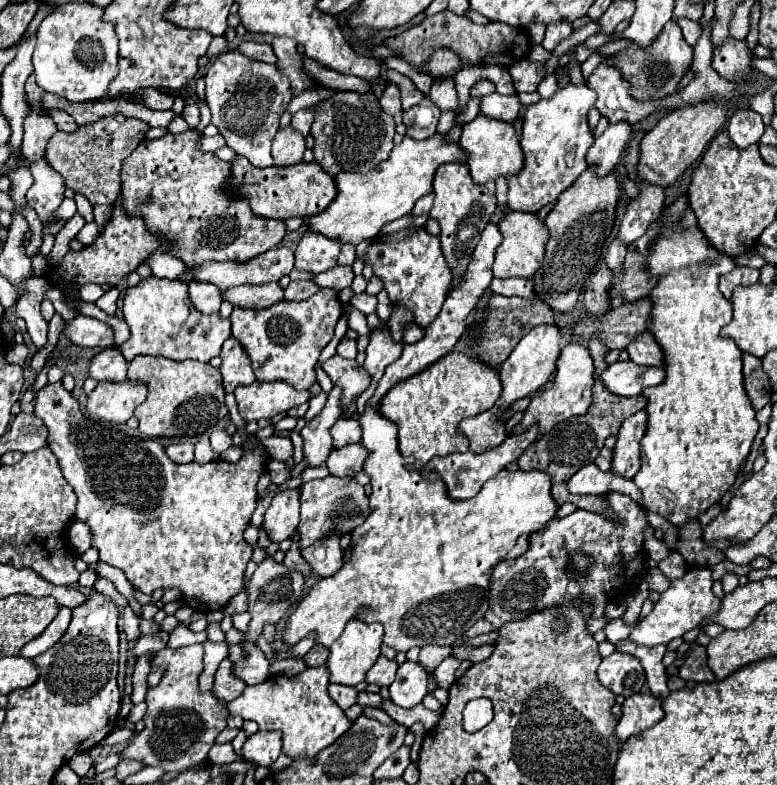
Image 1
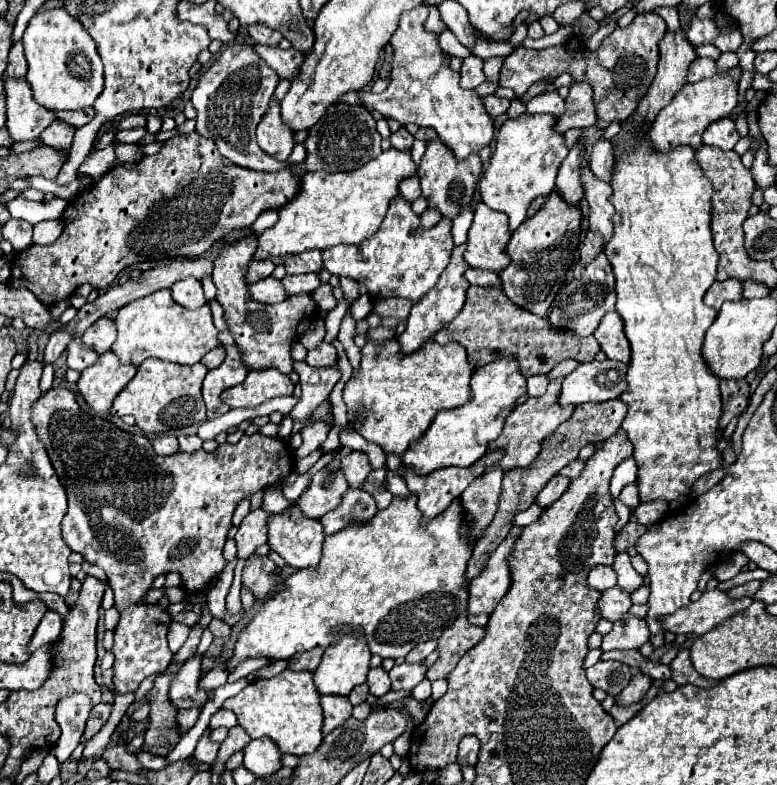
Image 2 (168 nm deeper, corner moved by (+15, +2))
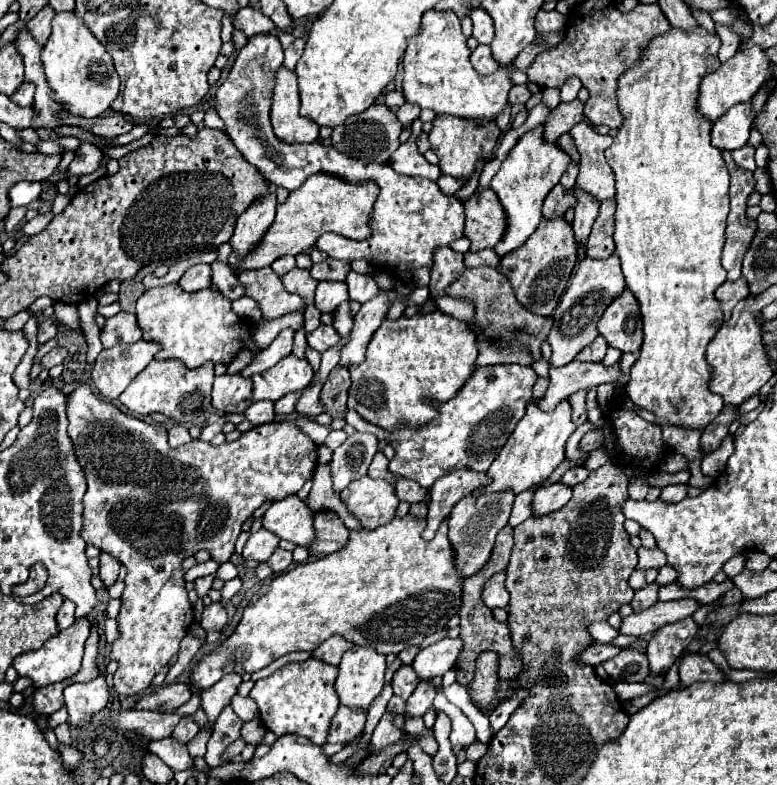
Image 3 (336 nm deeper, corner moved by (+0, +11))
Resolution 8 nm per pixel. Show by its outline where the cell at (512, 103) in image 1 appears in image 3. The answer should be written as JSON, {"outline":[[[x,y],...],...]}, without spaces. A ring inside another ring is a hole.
{"outline":[[[522,84],[522,86],[514,86],[514,88],[510,90],[508,102],[510,102],[510,104],[526,104],[528,98],[530,98],[530,90]]]}

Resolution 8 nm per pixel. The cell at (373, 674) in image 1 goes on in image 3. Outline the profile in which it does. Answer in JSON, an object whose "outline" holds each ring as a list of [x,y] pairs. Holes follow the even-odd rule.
{"outline":[[[400,666],[400,670],[396,670],[394,678],[392,678],[392,686],[394,686],[394,694],[408,700],[410,694],[416,690],[420,678],[416,676],[412,666]]]}

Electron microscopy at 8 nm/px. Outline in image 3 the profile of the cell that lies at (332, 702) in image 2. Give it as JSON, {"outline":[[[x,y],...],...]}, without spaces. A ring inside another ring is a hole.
{"outline":[[[338,708],[336,716],[332,718],[328,742],[332,744],[352,742],[364,730],[364,722],[366,722],[366,712],[348,712],[348,708]]]}

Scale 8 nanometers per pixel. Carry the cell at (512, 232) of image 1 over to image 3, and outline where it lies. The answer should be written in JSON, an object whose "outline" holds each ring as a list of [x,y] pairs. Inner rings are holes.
{"outline":[[[490,188],[476,192],[464,202],[464,212],[464,236],[470,240],[470,250],[478,252],[484,248],[494,248],[506,228],[506,216],[498,196]]]}

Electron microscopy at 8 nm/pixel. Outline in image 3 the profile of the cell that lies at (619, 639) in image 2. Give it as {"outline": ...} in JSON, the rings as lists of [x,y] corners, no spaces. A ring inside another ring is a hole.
{"outline":[[[646,584],[644,588],[634,592],[634,598],[632,598],[630,606],[634,608],[634,612],[642,612],[644,608],[650,608],[656,602],[658,602],[658,586],[656,584]]]}

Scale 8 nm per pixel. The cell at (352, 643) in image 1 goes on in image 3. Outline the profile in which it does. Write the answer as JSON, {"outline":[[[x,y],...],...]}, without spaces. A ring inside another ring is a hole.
{"outline":[[[354,646],[342,656],[338,670],[336,692],[340,704],[352,710],[368,710],[384,688],[386,656],[374,648]]]}

